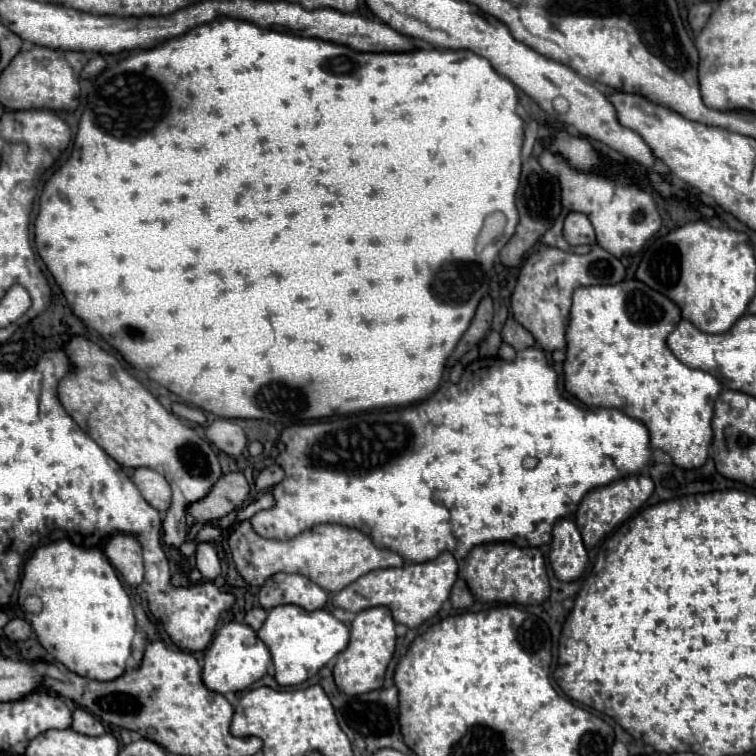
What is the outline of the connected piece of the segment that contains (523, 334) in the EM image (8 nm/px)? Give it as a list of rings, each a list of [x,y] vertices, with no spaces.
[[[507,318],[505,326],[501,328],[501,338],[515,350],[525,350],[529,346],[535,346],[535,338],[531,338],[531,334],[515,318]]]

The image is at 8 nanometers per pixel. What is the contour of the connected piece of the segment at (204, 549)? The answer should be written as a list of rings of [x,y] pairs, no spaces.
[[[199,542],[195,550],[195,562],[197,570],[205,580],[215,580],[217,574],[221,572],[221,560],[215,552],[215,548],[209,542]]]

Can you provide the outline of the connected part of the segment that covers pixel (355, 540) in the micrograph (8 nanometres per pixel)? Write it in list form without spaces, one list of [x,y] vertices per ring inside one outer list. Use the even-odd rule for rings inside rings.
[[[243,520],[229,534],[229,552],[239,574],[251,586],[263,586],[269,576],[277,572],[289,572],[313,580],[327,592],[339,592],[371,570],[395,568],[405,564],[405,560],[399,554],[377,548],[363,532],[339,524],[319,524],[309,530],[303,530],[291,540],[281,542],[261,538],[253,532],[249,520]]]

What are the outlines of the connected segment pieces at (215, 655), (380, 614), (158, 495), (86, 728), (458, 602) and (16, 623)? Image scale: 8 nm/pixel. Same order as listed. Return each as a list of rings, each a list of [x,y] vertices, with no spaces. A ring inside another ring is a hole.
[[[231,621],[223,624],[215,634],[211,646],[205,652],[203,664],[203,684],[219,694],[243,692],[253,682],[261,680],[271,666],[271,654],[267,646],[259,640],[255,630],[247,624]]]
[[[385,606],[361,610],[351,622],[349,646],[337,656],[337,664],[333,668],[337,688],[345,690],[351,696],[381,688],[393,650],[395,650],[395,622],[391,618],[391,610],[387,610]]]
[[[137,468],[133,484],[155,510],[167,510],[171,506],[171,486],[159,472],[151,468]]]
[[[77,708],[77,710],[73,712],[73,724],[71,724],[71,728],[73,728],[75,732],[87,734],[87,736],[101,736],[101,734],[105,732],[103,724],[101,724],[93,714],[89,714],[89,712],[83,710],[83,708]]]
[[[459,576],[453,590],[451,590],[451,604],[453,608],[469,608],[473,604],[473,594],[469,592],[465,580]]]
[[[15,618],[5,626],[5,636],[9,640],[13,640],[13,642],[23,642],[23,640],[27,640],[31,636],[31,624],[25,622],[25,620]]]

